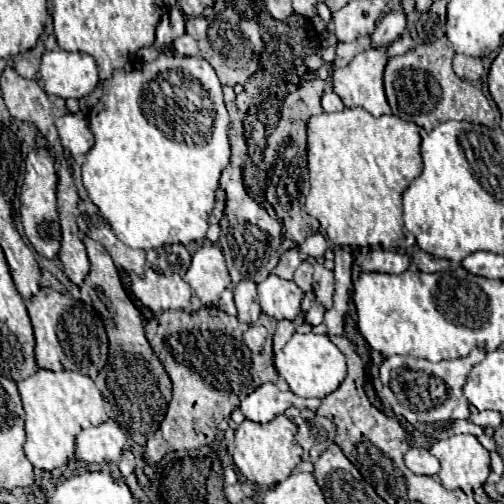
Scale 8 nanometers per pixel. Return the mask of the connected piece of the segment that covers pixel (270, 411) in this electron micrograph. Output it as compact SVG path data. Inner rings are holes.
M264 383L240 403L240 409L250 421L268 423L292 407L294 399L296 395L292 391L280 391L274 383Z

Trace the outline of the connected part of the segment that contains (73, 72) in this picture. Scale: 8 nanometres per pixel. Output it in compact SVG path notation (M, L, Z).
M62 49L42 55L40 75L44 89L58 97L82 99L98 85L98 67L88 53L68 53Z

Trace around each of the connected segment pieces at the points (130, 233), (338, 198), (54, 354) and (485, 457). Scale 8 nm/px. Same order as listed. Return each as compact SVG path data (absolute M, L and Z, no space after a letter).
M160 55L152 63L130 61L102 83L102 97L90 111L96 143L86 153L82 181L92 203L124 245L148 251L160 245L188 245L206 239L218 179L230 161L228 125L230 117L222 101L220 81L214 67L202 57Z
M362 107L320 113L308 121L308 215L316 217L328 241L351 247L356 261L373 248L409 248L416 244L402 221L402 193L422 173L418 125L396 115L374 117Z
M40 289L38 295L26 301L28 315L32 319L34 337L36 337L36 363L42 369L60 371L60 355L62 347L56 337L56 327L60 323L64 307L72 301L70 297L54 291L54 289Z
M452 435L448 439L436 441L430 447L430 453L438 457L442 465L438 477L446 489L462 489L466 495L478 497L478 503L486 501L486 493L482 491L482 487L490 473L490 453L480 445L480 441L474 435Z

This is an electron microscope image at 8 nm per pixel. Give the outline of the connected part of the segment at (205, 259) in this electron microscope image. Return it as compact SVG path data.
M214 243L202 245L192 255L184 281L192 287L202 305L216 305L220 301L220 293L230 287L230 275L222 249Z

